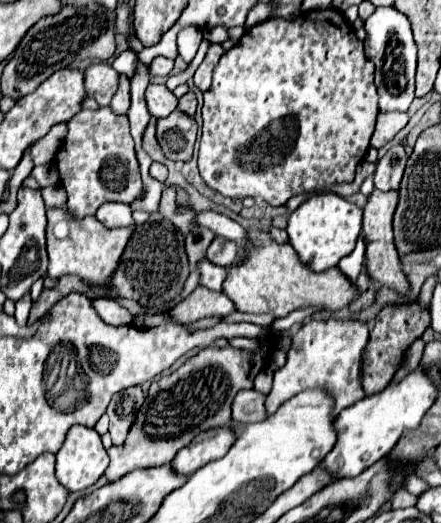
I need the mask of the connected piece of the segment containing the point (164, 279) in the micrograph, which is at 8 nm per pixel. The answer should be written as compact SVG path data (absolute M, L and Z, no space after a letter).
M165 219L157 221L157 223L147 221L141 225L135 225L115 273L111 275L111 279L107 283L99 285L101 289L93 291L89 281L79 279L77 275L65 275L59 279L59 283L53 289L43 289L39 299L33 301L27 325L33 325L37 319L41 319L45 315L45 311L55 303L55 289L67 289L67 293L79 291L79 293L87 295L89 299L125 297L125 299L139 301L141 305L161 305L165 301L171 301L181 291L187 277L189 277L189 261L185 255L183 233L171 221L165 221Z

